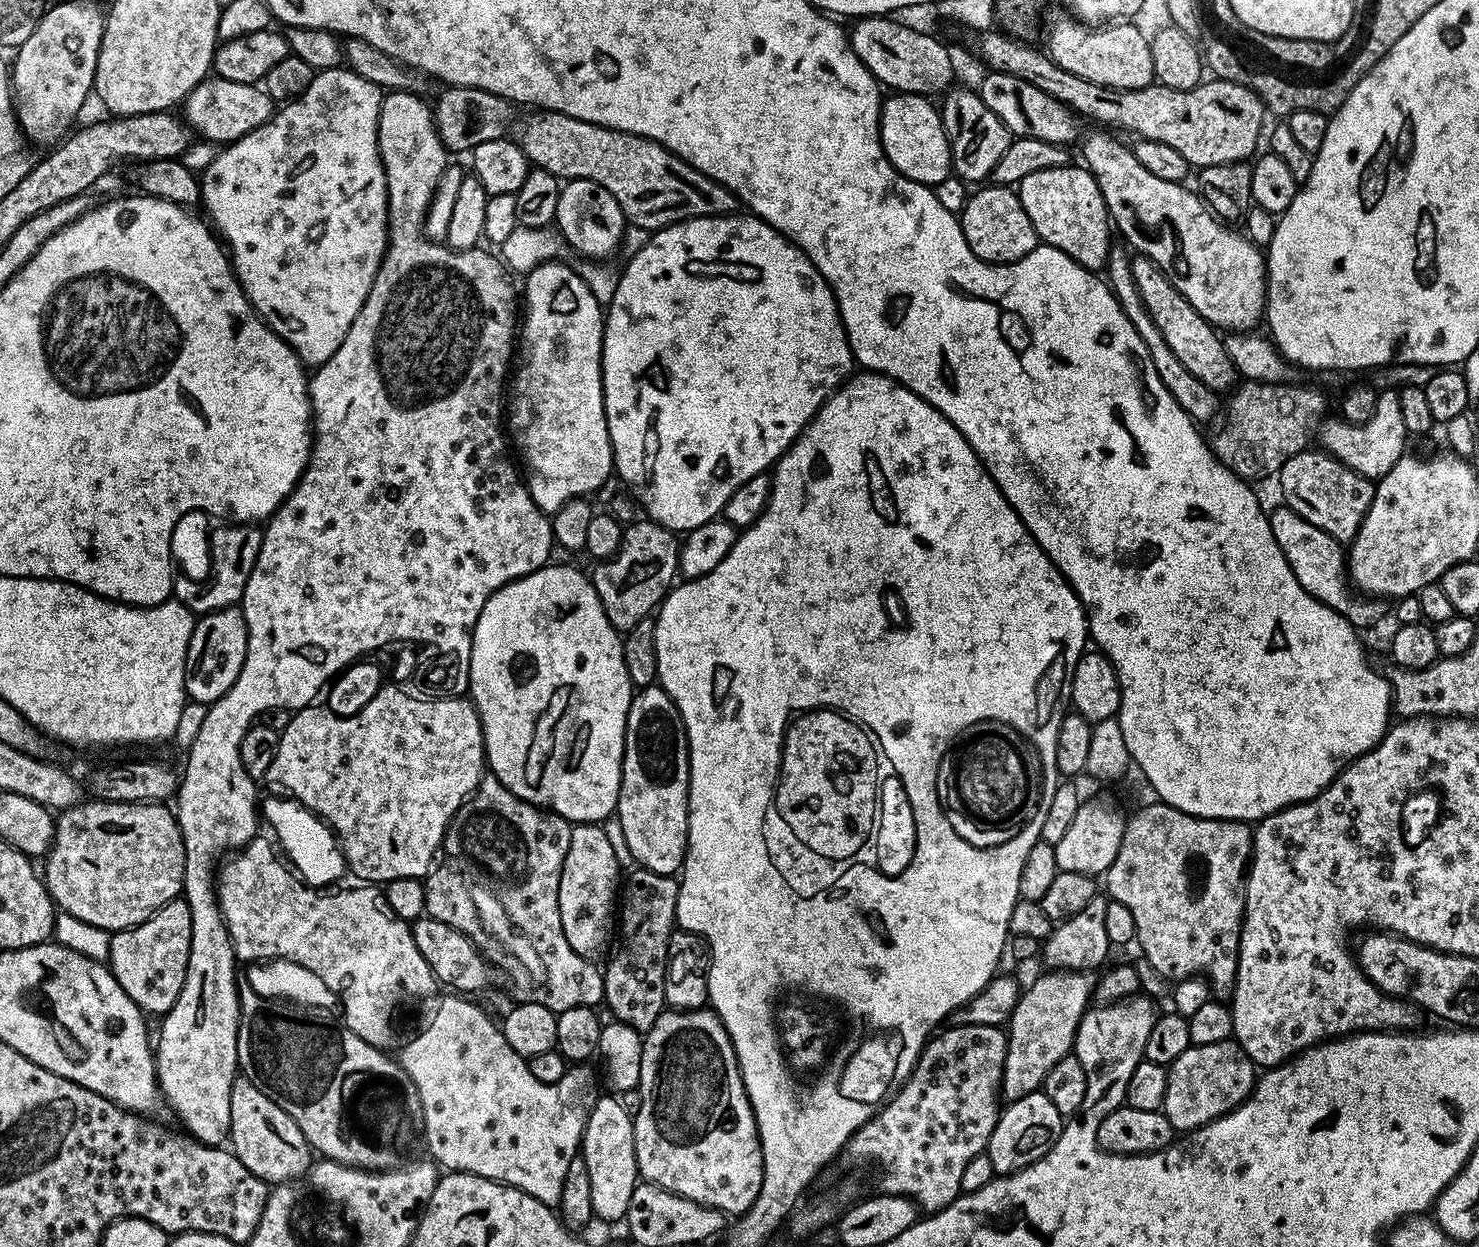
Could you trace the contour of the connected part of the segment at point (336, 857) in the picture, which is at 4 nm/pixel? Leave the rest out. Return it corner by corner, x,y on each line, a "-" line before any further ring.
268,796
265,800
263,797
262,816
263,819
264,816
268,819
268,824
272,827
277,842
284,847
283,855
286,857
287,863
309,886
335,885
332,883
346,872
344,855
340,853
340,845
337,844
335,835
300,801
280,796

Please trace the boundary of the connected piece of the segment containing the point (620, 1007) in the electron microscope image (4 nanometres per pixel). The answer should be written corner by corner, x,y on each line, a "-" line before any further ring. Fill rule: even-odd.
637,867
636,872
627,873
622,884
622,895
618,900
618,920
620,916
620,937
616,940
616,949
608,960
608,969
603,969
603,1003
613,1012
621,1024
628,1024
634,1031
646,1034
658,1022
660,1013
665,1011
664,983
668,980
668,947
676,924
676,907
680,893
680,881
676,876
663,876
649,868

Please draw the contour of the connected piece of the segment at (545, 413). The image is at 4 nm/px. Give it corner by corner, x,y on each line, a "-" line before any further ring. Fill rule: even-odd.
549,262
537,265
527,273
522,288
522,327
518,332
518,355
514,360
514,375
510,380
510,395
506,400
506,432
511,443
520,451
519,459
528,463
528,468
533,476
527,477
528,492
534,498
534,502
545,514
554,514
566,503
567,500
587,497
594,494
602,482
613,475
614,465
612,462
612,443
608,438
606,426
606,414
604,413
604,378
602,375
602,353
604,350
604,325
602,323
602,305
595,300
589,281
583,280
576,272
571,272
564,264

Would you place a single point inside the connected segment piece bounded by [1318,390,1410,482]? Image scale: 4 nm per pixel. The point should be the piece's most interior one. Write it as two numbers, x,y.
1372,448

